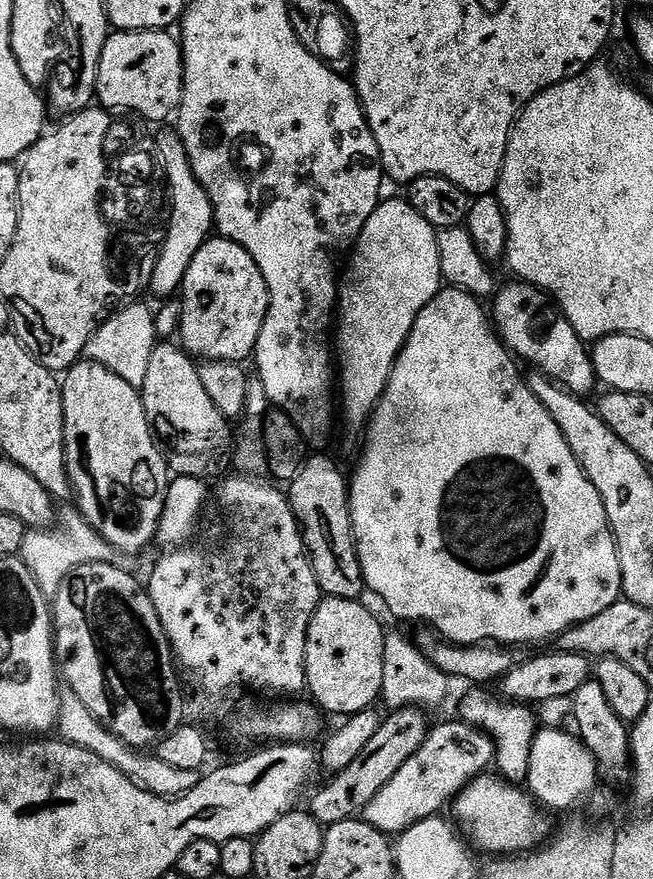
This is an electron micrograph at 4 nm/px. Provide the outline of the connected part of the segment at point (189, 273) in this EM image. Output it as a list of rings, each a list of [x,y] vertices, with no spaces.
[[[209,238],[194,254],[190,270],[186,270],[179,301],[178,340],[189,356],[201,361],[244,362],[255,353],[268,313],[268,287],[258,262],[238,242]]]

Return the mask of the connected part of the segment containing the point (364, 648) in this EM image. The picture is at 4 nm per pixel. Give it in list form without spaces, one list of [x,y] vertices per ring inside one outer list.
[[[333,596],[321,599],[308,627],[304,659],[306,688],[312,691],[317,709],[347,718],[366,711],[381,699],[385,635],[386,628],[364,602]]]

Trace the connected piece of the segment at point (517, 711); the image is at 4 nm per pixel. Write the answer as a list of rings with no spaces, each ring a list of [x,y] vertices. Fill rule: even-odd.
[[[480,686],[473,687],[460,700],[459,719],[465,724],[492,737],[492,745],[496,748],[494,768],[503,779],[510,784],[523,785],[528,779],[528,763],[532,740],[538,731],[537,713],[531,707],[505,702],[495,695],[487,696],[485,689]],[[496,699],[496,700],[495,700]],[[497,768],[497,769],[496,769]]]

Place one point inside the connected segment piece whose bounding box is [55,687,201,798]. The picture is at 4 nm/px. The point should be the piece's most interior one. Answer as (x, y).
(76, 725)

